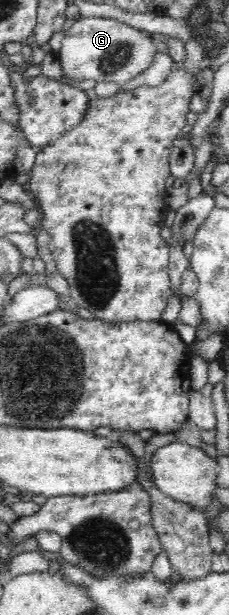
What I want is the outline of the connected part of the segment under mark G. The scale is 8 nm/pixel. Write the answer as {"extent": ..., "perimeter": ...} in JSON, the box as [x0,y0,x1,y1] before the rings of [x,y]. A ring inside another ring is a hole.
{"extent":[57,16,157,85],"perimeter":[[[81,16],[69,30],[64,31],[62,46],[57,53],[63,69],[63,79],[59,83],[67,85],[81,80],[95,80],[125,84],[127,80],[147,70],[147,66],[153,62],[157,50],[149,35],[149,32],[136,29],[118,19]]]}

